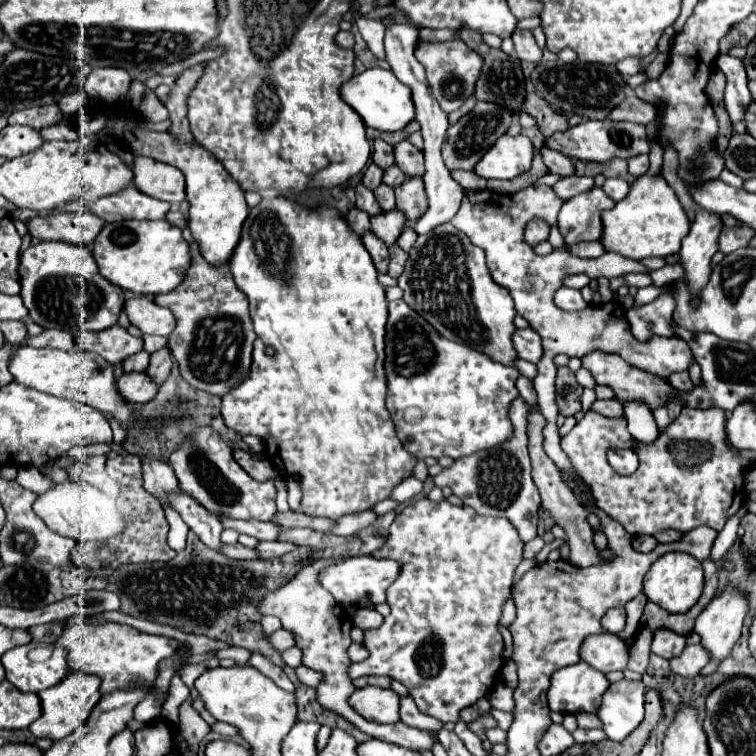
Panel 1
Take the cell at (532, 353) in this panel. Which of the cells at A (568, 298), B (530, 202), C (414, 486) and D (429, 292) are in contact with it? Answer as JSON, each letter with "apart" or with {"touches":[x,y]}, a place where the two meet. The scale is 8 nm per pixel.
{"A":"apart","B":{"touches":[541,340]},"C":"apart","D":{"touches":[514,344]}}

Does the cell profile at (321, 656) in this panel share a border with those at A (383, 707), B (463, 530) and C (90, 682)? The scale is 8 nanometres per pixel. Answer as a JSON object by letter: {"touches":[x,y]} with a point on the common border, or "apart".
{"A":{"touches":[363,716]},"B":{"touches":[349,673]},"C":"apart"}

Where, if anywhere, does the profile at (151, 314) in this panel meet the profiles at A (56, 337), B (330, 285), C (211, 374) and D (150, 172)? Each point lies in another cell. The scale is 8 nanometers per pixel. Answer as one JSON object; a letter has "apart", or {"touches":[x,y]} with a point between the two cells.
{"A":"apart","B":"apart","C":{"touches":[171,312]},"D":"apart"}

